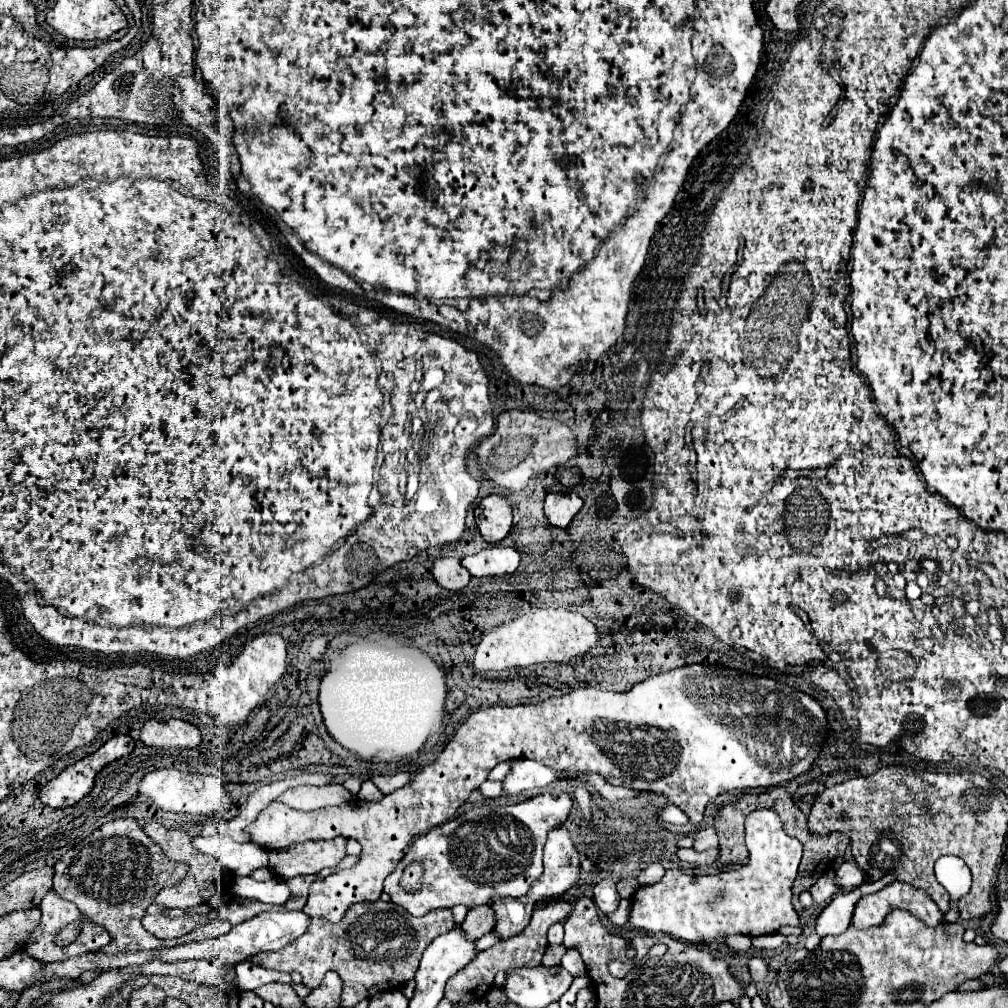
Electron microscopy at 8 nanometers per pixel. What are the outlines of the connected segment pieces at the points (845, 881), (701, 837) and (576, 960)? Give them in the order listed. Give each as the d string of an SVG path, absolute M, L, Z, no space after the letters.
M842 862L834 872L836 872L834 884L836 884L840 890L858 888L858 884L864 884L864 882L866 882L866 874L864 874L854 862Z
M706 826L706 828L700 828L694 832L694 850L696 852L704 852L708 848L716 848L718 846L718 836L714 832L712 826Z
M570 948L568 954L562 958L562 968L566 968L574 978L586 974L586 966L584 966L578 950L572 950L572 948Z

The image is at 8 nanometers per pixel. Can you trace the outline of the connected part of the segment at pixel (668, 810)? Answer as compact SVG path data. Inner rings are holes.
M667 801L658 810L657 817L663 822L674 825L685 825L689 822L688 817L675 804Z

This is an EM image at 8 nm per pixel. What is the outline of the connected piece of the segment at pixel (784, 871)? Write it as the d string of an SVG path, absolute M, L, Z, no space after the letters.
M756 810L746 816L746 836L748 836L748 852L750 862L742 868L722 870L712 876L686 876L682 870L668 870L664 878L652 886L640 886L632 898L630 926L646 932L664 932L688 944L708 944L722 946L724 936L728 934L746 934L746 936L762 936L774 934L780 926L798 926L798 914L792 908L792 882L798 872L798 864L802 858L802 844L792 840L782 830L780 818L772 810Z

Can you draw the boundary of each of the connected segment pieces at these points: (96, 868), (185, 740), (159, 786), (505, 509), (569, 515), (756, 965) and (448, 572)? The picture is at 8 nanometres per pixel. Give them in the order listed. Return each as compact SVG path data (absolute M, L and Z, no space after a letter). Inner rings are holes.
M122 818L122 820L114 820L104 824L102 828L94 830L92 836L88 836L86 840L82 840L78 846L74 846L72 850L68 850L54 866L54 892L60 894L62 898L74 902L82 914L82 918L90 924L102 926L108 930L108 934L112 936L112 944L102 948L100 954L115 954L119 952L134 952L134 950L156 950L156 948L166 948L166 946L178 946L178 944L186 944L186 942L198 942L198 940L206 940L206 938L218 938L222 934L226 934L232 924L226 918L216 918L212 922L206 922L202 926L196 926L190 934L174 938L174 940L160 940L154 938L150 932L146 932L140 924L142 916L146 914L146 908L152 904L152 900L156 898L156 894L164 888L164 886L174 886L178 882L182 882L186 878L188 866L184 862L176 862L170 860L162 854L162 850L158 848L158 844L142 830L142 826L138 824L138 820L134 818Z
M146 720L140 740L152 748L196 748L202 736L196 726L184 720Z
M162 768L162 770L150 772L140 782L140 796L146 796L162 810L184 812L184 814L204 814L206 816L212 812L224 812L232 806L232 796L226 792L226 786L218 776L188 774L188 772L180 772L174 768Z
M496 494L484 498L476 506L474 516L476 526L488 544L498 544L502 538L508 536L512 528L512 508L506 502L506 498Z
M550 492L544 500L544 514L546 514L548 522L558 528L566 528L580 508L582 508L582 500L576 494Z
M750 958L748 960L748 972L750 972L750 976L752 976L752 982L762 982L764 978L766 978L766 974L768 974L768 966L766 966L766 962L762 960L762 958Z
M456 558L436 560L432 574L434 574L436 584L446 590L460 590L470 582L470 572L466 568L462 568L460 560L456 560Z

